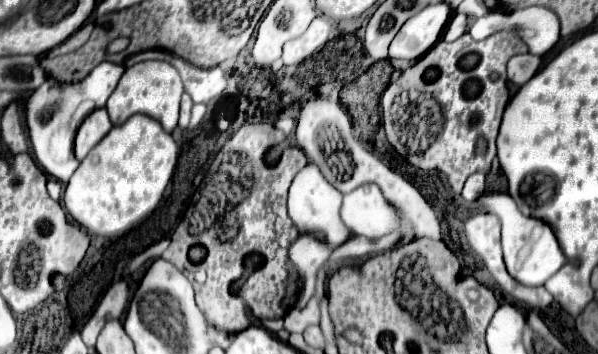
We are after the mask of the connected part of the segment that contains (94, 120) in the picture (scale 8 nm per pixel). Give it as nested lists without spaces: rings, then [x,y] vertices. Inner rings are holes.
[[[100,108],[100,110],[94,110],[84,122],[82,126],[78,128],[78,134],[76,134],[76,158],[78,160],[84,160],[84,156],[110,132],[112,128],[112,122],[106,114],[106,108]]]

